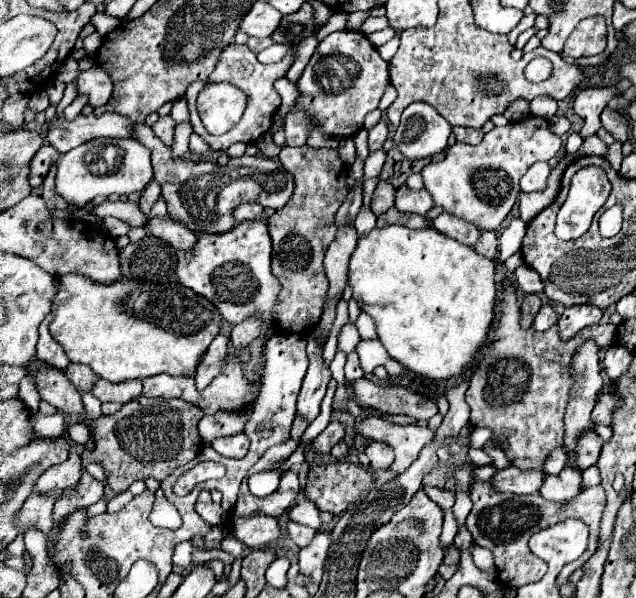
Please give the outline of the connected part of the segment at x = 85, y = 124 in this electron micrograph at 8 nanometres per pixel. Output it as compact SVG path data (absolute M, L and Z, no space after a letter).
M105 112L101 116L77 116L73 122L59 118L49 126L47 142L61 154L89 142L93 138L135 138L137 122L117 112Z

